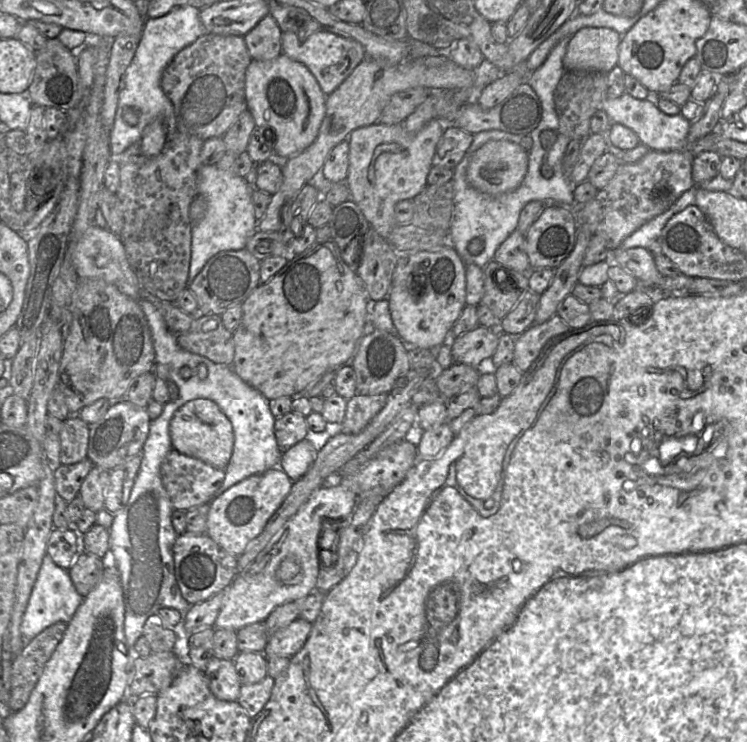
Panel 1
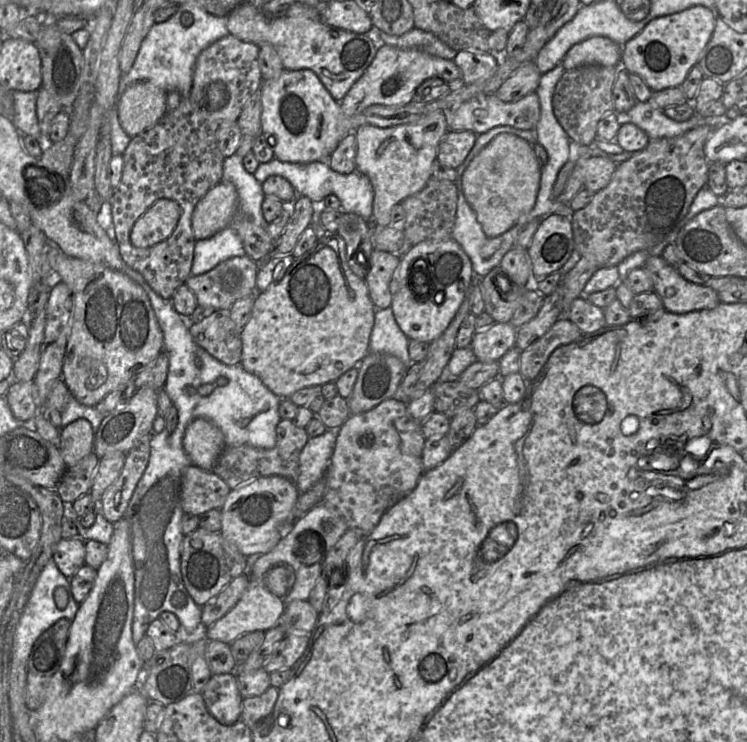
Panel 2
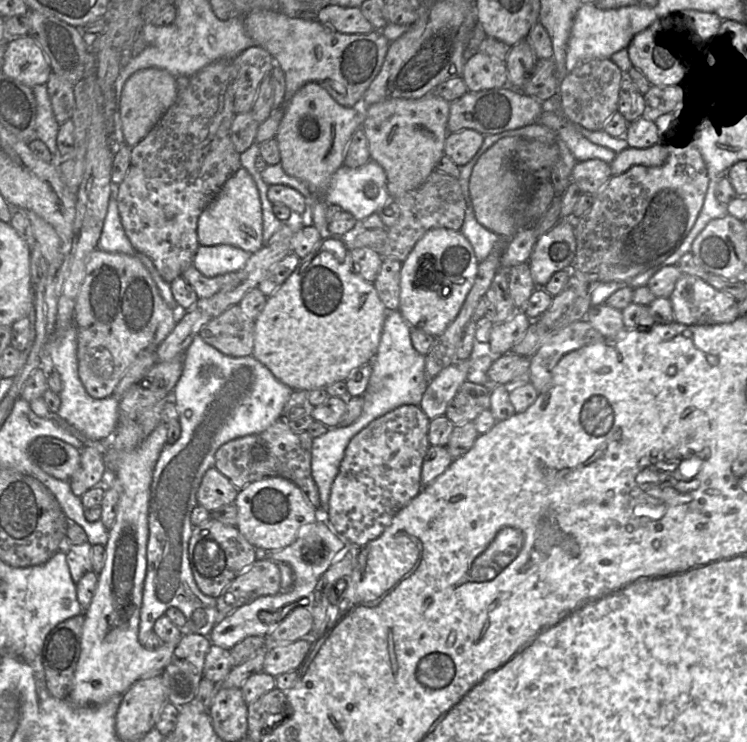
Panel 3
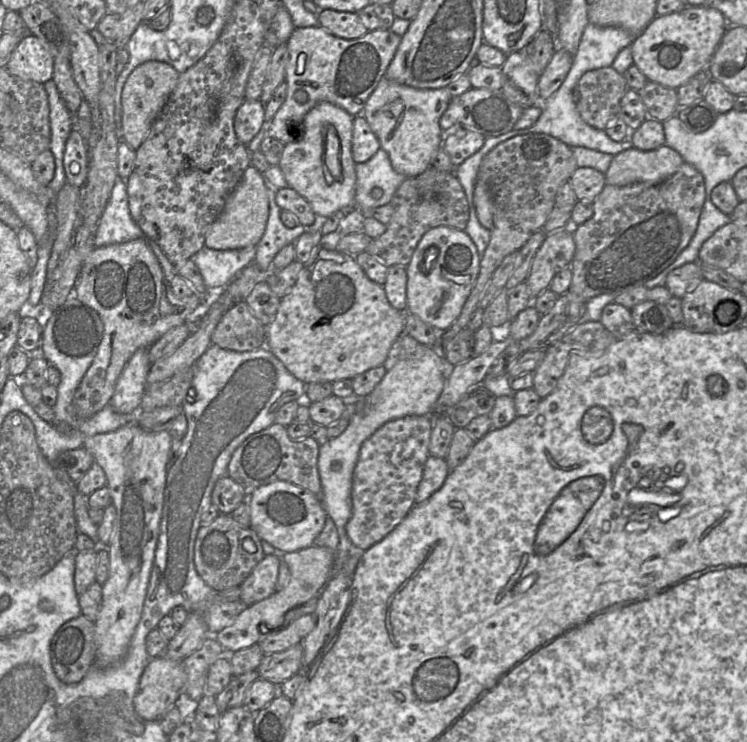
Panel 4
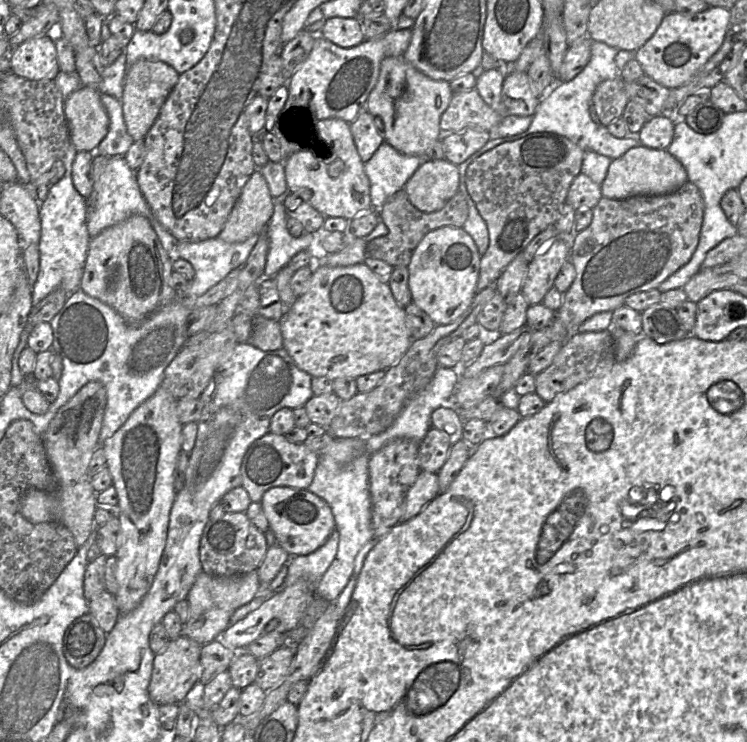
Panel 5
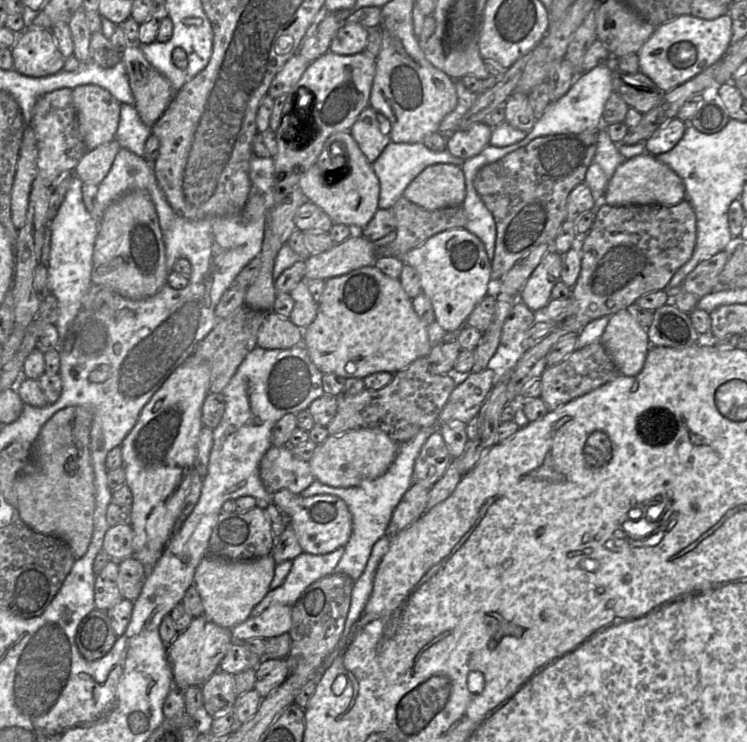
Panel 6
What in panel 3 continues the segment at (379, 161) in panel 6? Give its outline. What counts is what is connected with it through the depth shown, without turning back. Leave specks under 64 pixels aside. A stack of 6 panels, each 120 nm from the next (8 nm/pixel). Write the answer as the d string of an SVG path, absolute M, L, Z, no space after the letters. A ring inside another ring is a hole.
M373 160L358 168L341 166L331 177L322 197L329 205L338 205L344 212L351 213L359 223L391 200L385 171ZM368 182L376 183L379 188L375 199L365 196L364 186Z

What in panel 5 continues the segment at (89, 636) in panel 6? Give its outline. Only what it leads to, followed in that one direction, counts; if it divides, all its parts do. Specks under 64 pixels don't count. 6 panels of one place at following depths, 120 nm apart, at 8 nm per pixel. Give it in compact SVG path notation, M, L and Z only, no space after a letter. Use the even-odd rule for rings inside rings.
M89 612L74 620L63 637L63 653L69 665L81 670L94 662L105 645L106 635Z

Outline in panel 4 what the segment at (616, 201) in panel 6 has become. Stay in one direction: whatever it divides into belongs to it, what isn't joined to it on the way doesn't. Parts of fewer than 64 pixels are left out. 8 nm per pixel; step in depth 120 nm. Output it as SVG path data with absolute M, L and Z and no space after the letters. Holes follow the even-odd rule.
M666 144L652 151L631 148L613 157L605 173L606 184L659 183L676 173L683 162L682 156Z

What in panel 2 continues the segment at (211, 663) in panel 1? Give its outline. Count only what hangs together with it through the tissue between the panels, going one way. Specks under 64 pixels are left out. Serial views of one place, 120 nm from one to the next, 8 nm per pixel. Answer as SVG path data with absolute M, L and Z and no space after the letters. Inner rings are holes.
M235 673L212 675L202 696L209 713L223 725L232 725L241 718L243 697Z

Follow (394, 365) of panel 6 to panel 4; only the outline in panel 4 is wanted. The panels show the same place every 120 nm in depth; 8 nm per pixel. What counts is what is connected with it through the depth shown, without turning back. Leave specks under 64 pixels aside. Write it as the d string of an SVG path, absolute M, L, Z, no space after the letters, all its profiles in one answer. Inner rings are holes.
M319 246L313 251L310 260L304 264L304 268L299 274L297 282L293 288L280 300L280 305L275 318L266 327L266 343L268 348L287 368L287 370L303 383L336 382L339 380L354 379L356 376L379 366L387 366L389 363L390 351L405 332L405 311L399 311L389 303L383 286L370 280L360 265L356 262L355 256L342 253L336 249L329 249Z

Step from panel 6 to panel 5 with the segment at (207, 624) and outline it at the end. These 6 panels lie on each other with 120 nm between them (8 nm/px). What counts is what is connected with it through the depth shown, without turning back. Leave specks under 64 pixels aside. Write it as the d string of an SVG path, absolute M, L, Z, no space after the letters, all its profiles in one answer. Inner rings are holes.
M180 635L155 655L148 693L156 704L181 704L187 693L200 681L202 666L200 663L202 645L193 639Z

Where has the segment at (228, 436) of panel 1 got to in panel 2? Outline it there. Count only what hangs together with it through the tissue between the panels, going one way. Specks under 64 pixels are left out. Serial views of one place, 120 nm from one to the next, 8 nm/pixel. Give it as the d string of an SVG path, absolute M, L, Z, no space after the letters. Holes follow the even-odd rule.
M196 418L188 424L182 444L191 464L206 471L212 471L226 447L222 431L205 418Z

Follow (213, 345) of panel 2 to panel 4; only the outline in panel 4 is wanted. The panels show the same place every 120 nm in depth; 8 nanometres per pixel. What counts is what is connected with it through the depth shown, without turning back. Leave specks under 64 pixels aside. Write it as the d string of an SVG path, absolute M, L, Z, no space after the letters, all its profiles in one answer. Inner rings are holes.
M242 301L229 309L219 321L211 343L236 352L254 351L265 346L266 328Z

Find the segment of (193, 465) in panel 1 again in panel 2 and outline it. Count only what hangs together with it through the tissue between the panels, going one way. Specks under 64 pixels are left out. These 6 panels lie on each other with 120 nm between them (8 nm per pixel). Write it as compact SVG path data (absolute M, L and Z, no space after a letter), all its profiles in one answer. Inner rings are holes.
M188 466L181 481L183 512L199 516L211 509L221 509L231 488L212 471Z

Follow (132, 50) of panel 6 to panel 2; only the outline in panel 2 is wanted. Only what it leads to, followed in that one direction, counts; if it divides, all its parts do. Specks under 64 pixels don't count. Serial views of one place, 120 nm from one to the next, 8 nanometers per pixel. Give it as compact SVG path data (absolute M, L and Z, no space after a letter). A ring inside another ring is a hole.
M137 82L118 100L118 116L131 138L154 126L167 113L167 92L149 83Z

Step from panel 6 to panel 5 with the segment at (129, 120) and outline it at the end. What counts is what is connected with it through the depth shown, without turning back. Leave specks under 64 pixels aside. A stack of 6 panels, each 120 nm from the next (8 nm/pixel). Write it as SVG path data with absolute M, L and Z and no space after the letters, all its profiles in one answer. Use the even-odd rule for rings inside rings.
M101 94L101 101L109 117L109 129L95 153L112 156L124 156L134 143L127 132L120 100L107 94Z

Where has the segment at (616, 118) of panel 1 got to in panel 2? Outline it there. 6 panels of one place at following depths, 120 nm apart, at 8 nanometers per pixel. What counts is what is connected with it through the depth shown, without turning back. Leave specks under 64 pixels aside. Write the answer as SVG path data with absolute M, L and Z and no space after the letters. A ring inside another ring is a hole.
M638 101L628 112L616 114L621 125L627 122L635 124L646 132L650 140L676 137L699 125L718 128L731 121L725 115L703 118L694 114L690 119L678 122L650 101Z

